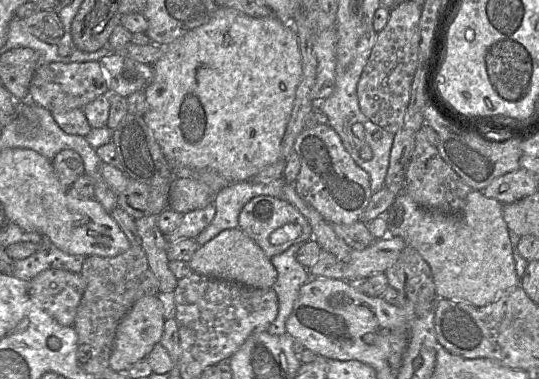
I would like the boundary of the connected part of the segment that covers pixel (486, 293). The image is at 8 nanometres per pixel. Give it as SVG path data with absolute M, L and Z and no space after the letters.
M472 190L466 197L464 207L454 213L425 209L415 203L405 192L401 192L385 215L381 216L384 216L387 222L389 235L386 236L402 238L406 245L416 249L429 265L435 292L440 298L484 307L521 282L515 270L509 229L503 218L503 204L484 196L480 191Z

